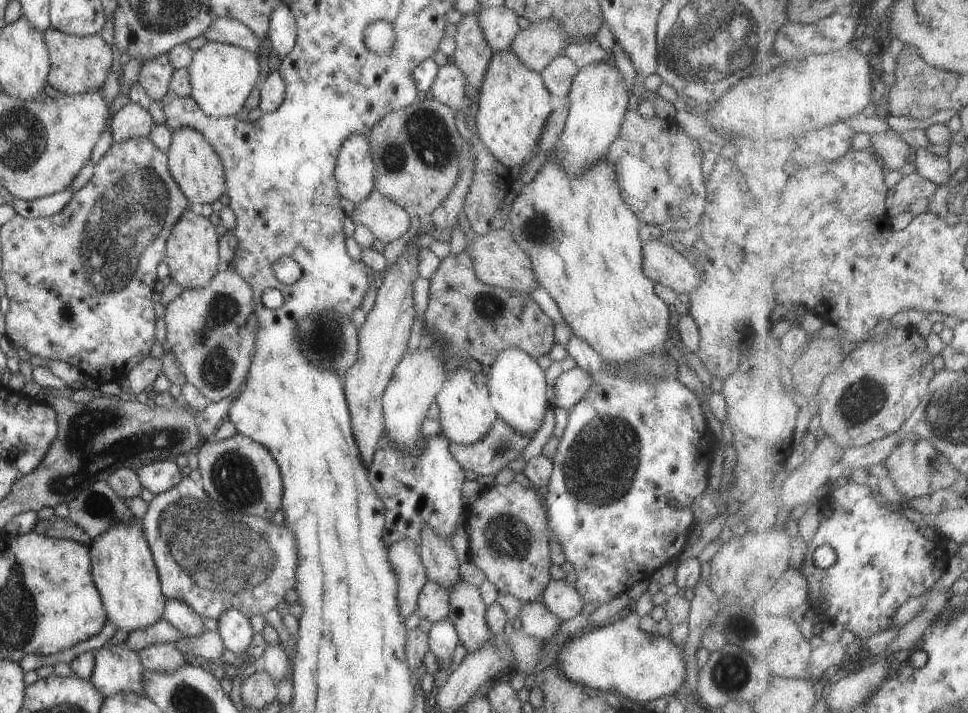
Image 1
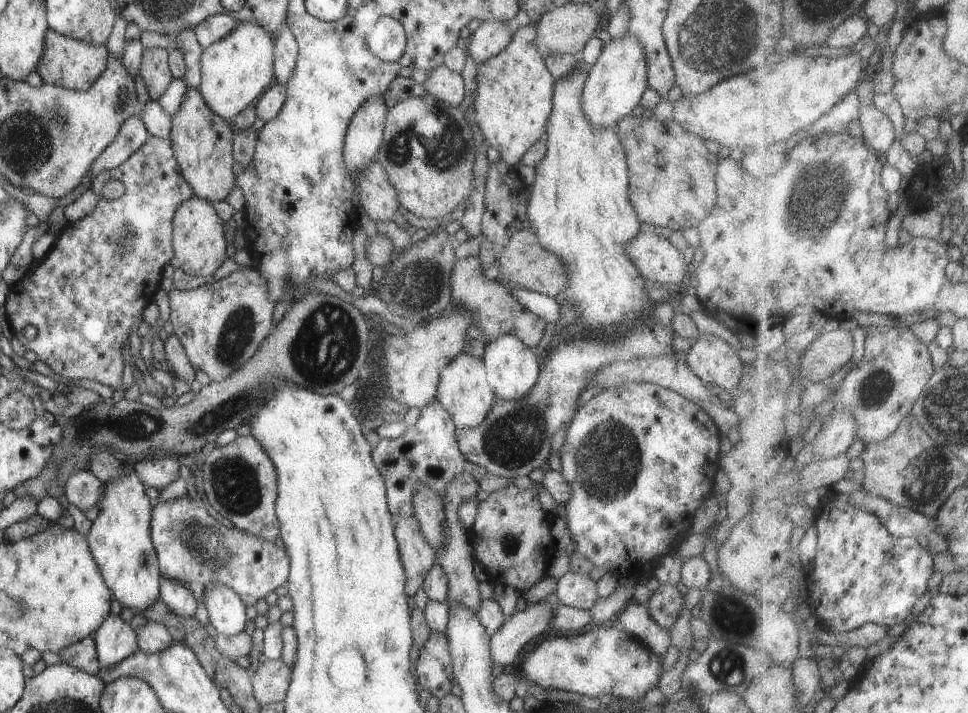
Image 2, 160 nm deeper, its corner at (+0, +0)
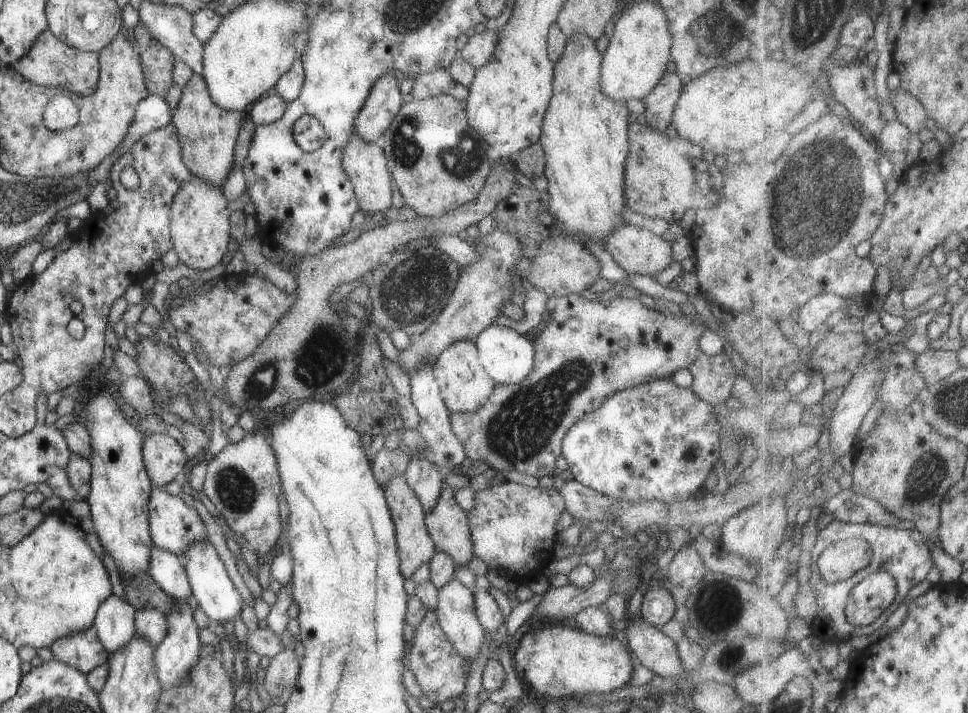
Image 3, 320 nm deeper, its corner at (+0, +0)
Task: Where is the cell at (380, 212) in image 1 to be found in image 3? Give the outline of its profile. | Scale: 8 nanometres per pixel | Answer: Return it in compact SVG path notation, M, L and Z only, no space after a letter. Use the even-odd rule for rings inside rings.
M352 132L342 154L342 167L347 173L357 197L358 208L369 214L384 212L391 206L391 177L381 144L364 141Z

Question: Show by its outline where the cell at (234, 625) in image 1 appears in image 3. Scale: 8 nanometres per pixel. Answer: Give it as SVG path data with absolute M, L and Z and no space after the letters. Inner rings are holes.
M206 538L191 543L180 557L184 564L185 574L191 589L190 594L193 595L198 606L203 610L209 620L223 624L232 621L237 616L241 608L241 597L231 582L229 575L224 567L224 562L218 555L216 548L211 541Z

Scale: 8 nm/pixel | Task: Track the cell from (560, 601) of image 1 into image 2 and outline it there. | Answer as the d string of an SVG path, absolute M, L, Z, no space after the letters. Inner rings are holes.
M569 570L556 580L552 598L558 605L589 611L599 597L595 581L587 573Z

